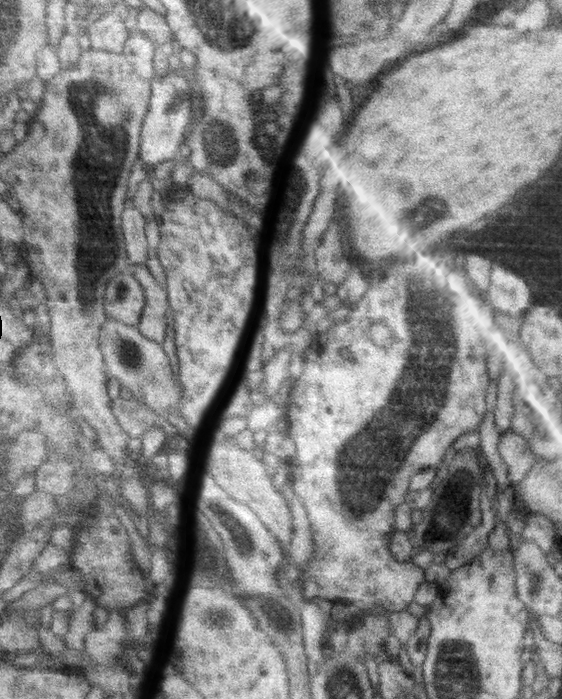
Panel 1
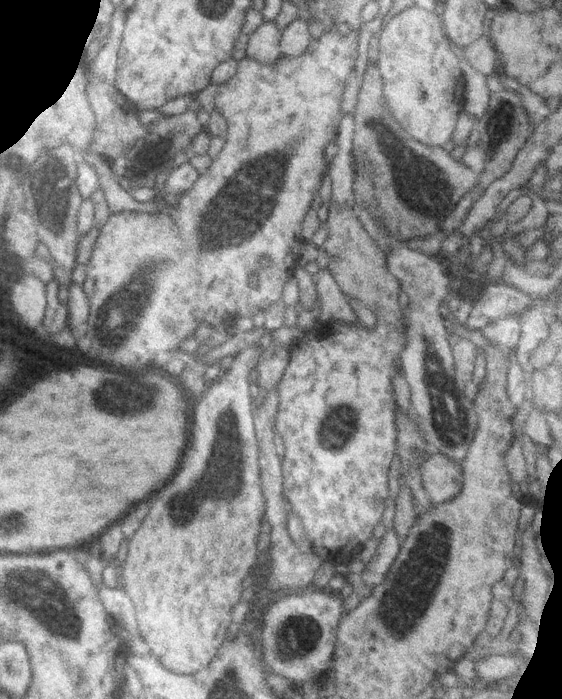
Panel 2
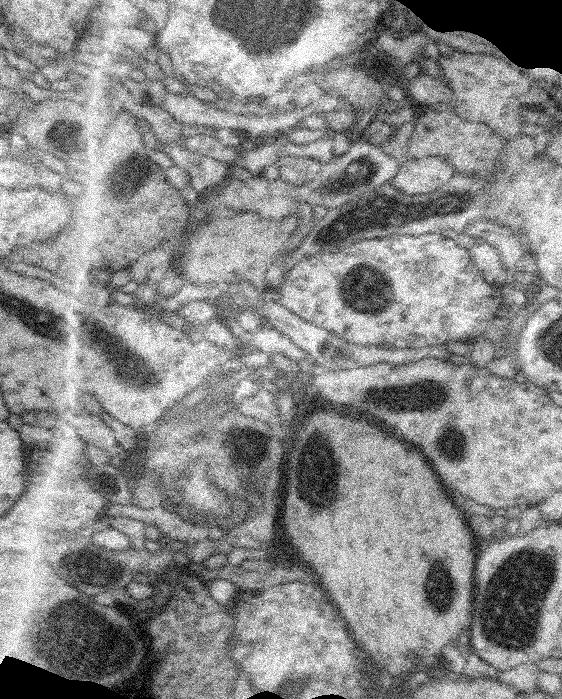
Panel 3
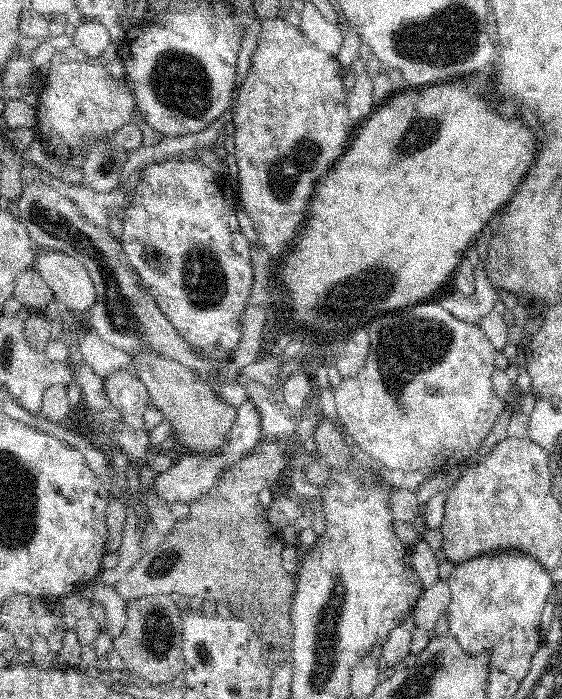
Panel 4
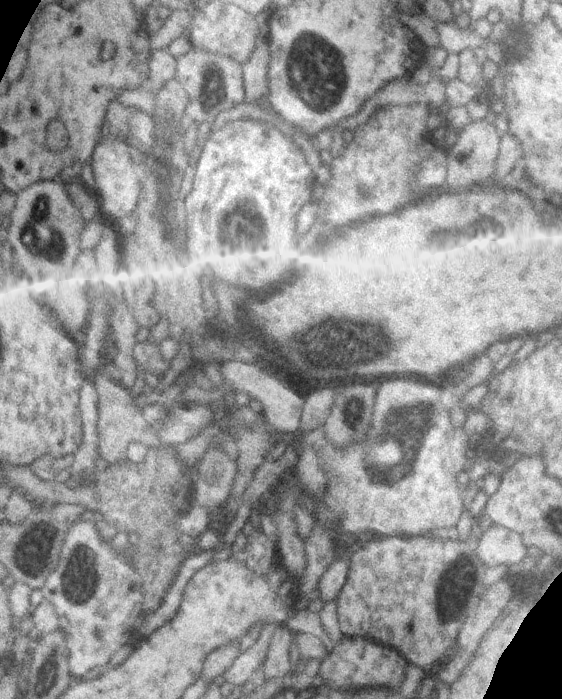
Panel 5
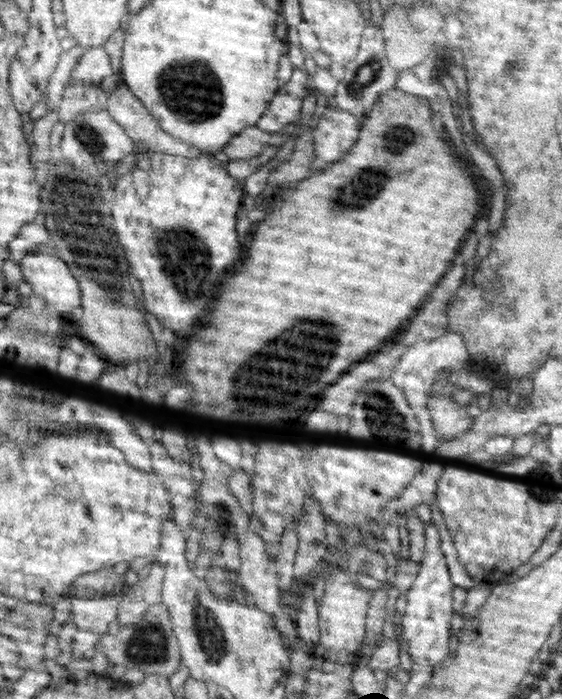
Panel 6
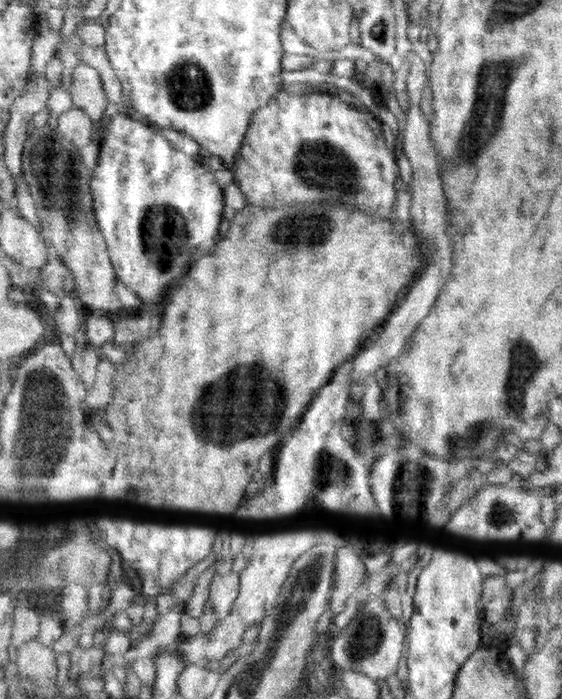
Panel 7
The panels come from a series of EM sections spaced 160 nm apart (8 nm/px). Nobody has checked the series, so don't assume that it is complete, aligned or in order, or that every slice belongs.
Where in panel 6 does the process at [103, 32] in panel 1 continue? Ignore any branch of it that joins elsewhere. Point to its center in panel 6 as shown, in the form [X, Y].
[95, 65]

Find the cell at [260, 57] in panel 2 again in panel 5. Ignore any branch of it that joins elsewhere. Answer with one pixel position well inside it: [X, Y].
[247, 665]

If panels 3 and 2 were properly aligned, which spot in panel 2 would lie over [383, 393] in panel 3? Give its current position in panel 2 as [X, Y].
[231, 451]

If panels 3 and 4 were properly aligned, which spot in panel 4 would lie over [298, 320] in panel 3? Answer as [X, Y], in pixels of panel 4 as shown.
[257, 343]

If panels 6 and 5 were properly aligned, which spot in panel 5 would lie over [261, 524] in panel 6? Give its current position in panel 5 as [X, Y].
[177, 508]

